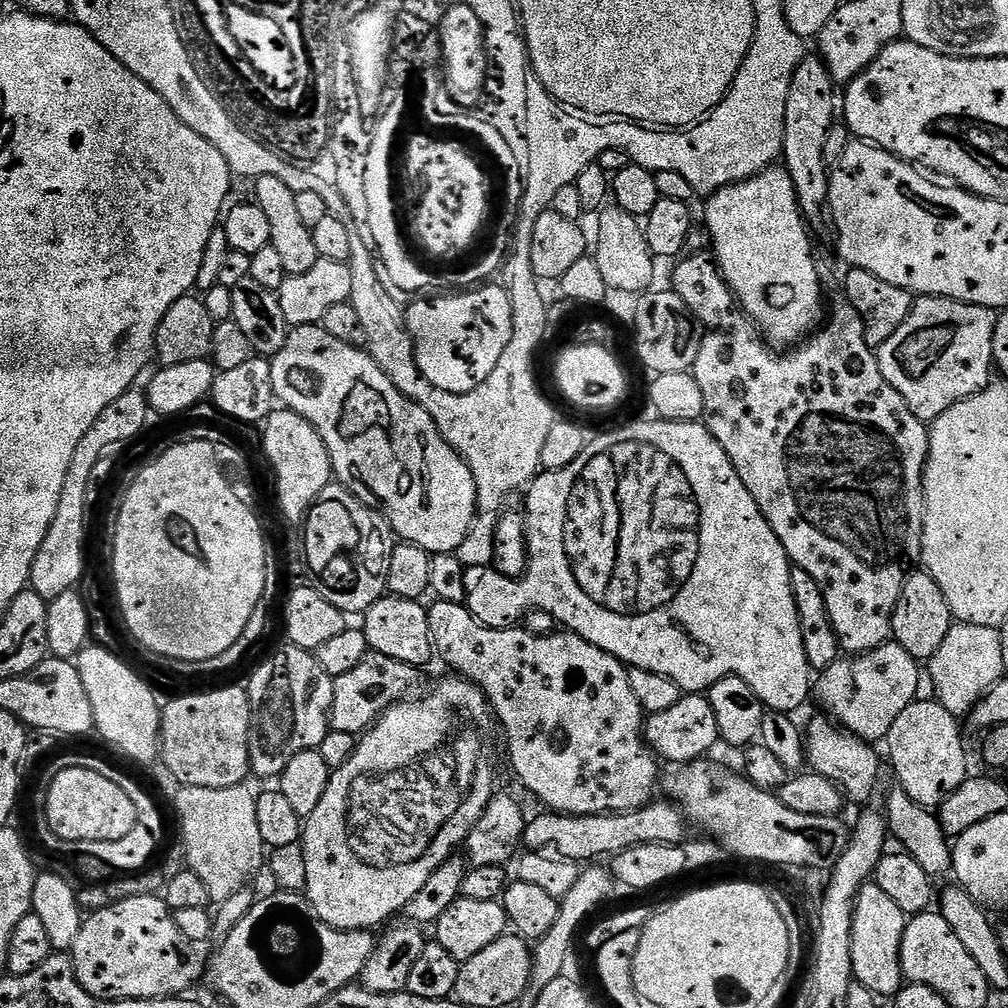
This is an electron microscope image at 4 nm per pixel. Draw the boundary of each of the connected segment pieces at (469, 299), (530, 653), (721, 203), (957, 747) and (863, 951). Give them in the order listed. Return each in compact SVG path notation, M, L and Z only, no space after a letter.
M490 285L471 289L468 294L420 298L405 309L408 332L415 346L416 364L426 380L439 392L474 391L494 372L503 351L510 344L513 310L509 294L503 285Z
M437 599L428 608L428 621L430 622L430 638L435 655L440 656L449 664L451 671L457 676L464 677L471 684L477 684L488 699L489 709L494 713L498 724L504 727L504 736L508 739L508 756L512 759L510 768L517 772L518 777L525 783L526 790L537 800L544 803L545 809L553 812L565 812L571 816L585 816L586 814L602 814L603 812L634 812L637 808L644 807L653 799L652 791L656 788L656 764L658 757L644 742L644 722L646 713L644 708L634 698L634 689L630 686L628 668L621 664L610 654L598 650L590 642L586 642L580 636L574 636L567 630L556 630L553 636L535 636L527 632L524 626L511 628L487 628L485 624L479 624L468 611L464 604L442 601Z
M783 166L765 168L748 180L739 180L736 184L718 189L707 197L706 202L704 224L712 235L711 251L716 266L728 283L728 288L735 294L736 303L759 329L763 339L780 350L791 349L809 339L821 327L826 304L824 308L824 300L820 297L820 272L812 257L813 237L804 217L800 215L800 203L788 169Z
M937 699L913 700L902 714L898 714L898 719L894 726L890 726L886 737L888 744L888 756L892 759L892 768L896 771L896 780L899 791L904 792L913 802L920 804L929 810L939 809L940 803L950 795L962 782L968 779L970 769L968 769L968 752L964 749L964 736L960 733L961 721L950 714L941 706Z
M875 882L864 885L856 898L856 913L852 919L852 975L855 983L866 986L878 998L895 997L905 987L904 971L900 965L900 951L906 917L897 904Z

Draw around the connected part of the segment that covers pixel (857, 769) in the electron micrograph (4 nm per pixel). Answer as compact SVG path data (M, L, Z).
M819 714L806 724L806 764L811 771L832 781L849 801L868 800L880 780L880 756L873 745L841 730L827 715Z

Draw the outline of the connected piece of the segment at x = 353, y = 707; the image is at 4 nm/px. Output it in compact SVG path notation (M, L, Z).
M369 651L368 656L362 658L362 662L358 662L358 666L354 666L354 670L350 670L350 674L342 674L334 679L334 702L330 706L328 715L331 731L354 734L357 737L367 732L380 719L381 712L405 699L404 688L410 687L415 682L416 676L417 673L406 662L398 662L398 658L386 658L386 654Z

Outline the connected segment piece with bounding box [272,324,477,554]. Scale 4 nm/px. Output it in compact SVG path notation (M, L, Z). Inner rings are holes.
M307 324L301 328L292 328L286 338L286 346L282 346L278 362L272 365L272 385L279 403L287 411L306 418L306 422L310 422L310 426L314 426L314 430L318 430L326 450L330 454L333 477L342 487L350 490L350 494L354 494L354 498L358 498L366 506L376 509L403 543L418 546L430 554L455 553L456 548L462 546L462 542L468 537L468 531L472 529L472 524L476 520L474 474L467 462L452 449L450 442L446 442L446 438L442 438L434 418L430 418L428 411L418 402L409 400L408 397L404 396L402 390L398 390L398 386L394 386L394 382L390 382L386 370L382 370L382 366L378 366L378 362L374 362L374 358L367 350L346 346L346 342L338 342L338 338L326 334L326 330L320 324Z

